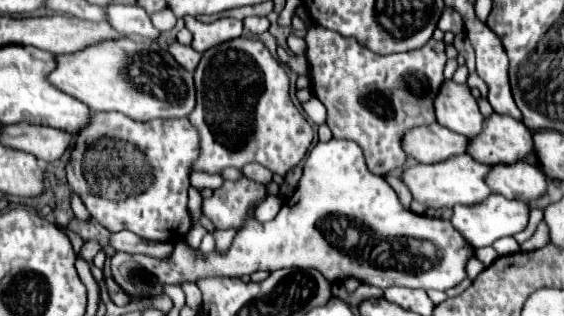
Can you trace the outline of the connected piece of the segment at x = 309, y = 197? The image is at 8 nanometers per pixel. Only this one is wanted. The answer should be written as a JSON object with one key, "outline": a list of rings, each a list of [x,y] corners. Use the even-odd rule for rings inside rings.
{"outline":[[[328,140],[318,142],[302,168],[302,178],[296,186],[296,192],[282,206],[278,216],[266,224],[250,218],[244,228],[236,234],[230,250],[226,254],[210,252],[208,256],[192,254],[192,250],[178,242],[174,254],[168,262],[160,262],[142,254],[126,254],[118,252],[112,258],[112,276],[122,286],[132,300],[160,296],[164,284],[180,284],[180,282],[196,282],[202,276],[242,276],[252,274],[256,270],[278,270],[278,268],[314,268],[324,274],[326,280],[336,282],[348,276],[358,278],[360,282],[380,286],[382,290],[388,286],[406,286],[406,288],[424,288],[424,290],[448,290],[460,284],[466,278],[466,262],[474,256],[474,248],[458,234],[450,220],[434,220],[414,212],[408,212],[400,202],[390,184],[372,174],[366,168],[362,150],[352,140]]]}

